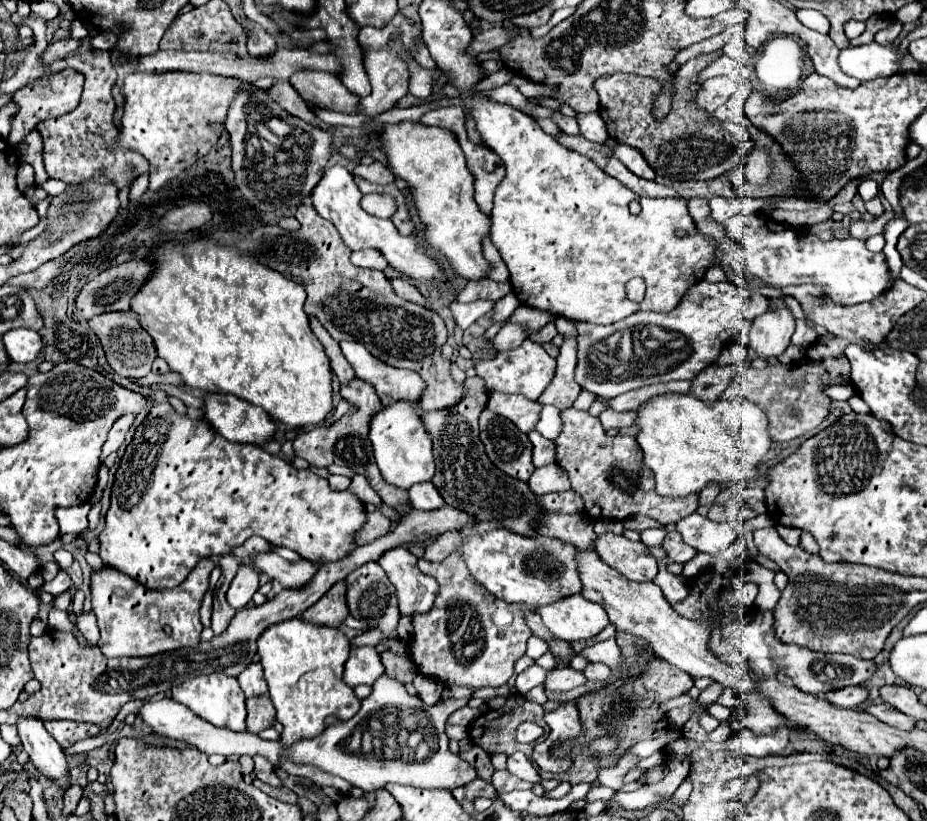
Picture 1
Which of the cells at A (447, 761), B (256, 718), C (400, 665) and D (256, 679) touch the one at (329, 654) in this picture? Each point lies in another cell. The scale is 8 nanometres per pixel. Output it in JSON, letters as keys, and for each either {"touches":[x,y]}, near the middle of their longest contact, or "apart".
{"A":{"touches":[306,739]},"B":{"touches":[273,706]},"C":"apart","D":{"touches":[264,676]}}

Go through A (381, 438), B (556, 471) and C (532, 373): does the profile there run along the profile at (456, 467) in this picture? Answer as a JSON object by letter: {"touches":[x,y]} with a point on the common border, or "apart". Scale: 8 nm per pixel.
{"A":{"touches":[432,445]},"B":{"touches":[531,489]},"C":{"touches":[483,381]}}

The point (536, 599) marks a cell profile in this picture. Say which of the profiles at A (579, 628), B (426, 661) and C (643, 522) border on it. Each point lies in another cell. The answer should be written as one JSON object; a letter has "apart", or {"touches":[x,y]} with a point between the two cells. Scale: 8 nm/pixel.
{"A":{"touches":[558,600]},"B":{"touches":[481,583]},"C":"apart"}

